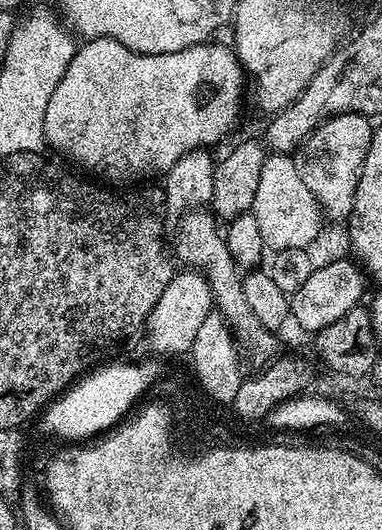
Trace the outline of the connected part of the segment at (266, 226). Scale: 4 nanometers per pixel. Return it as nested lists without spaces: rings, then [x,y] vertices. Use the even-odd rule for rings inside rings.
[[[272,153],[266,157],[251,213],[258,221],[266,247],[273,252],[285,248],[312,247],[312,242],[321,234],[322,206],[316,202],[311,189],[303,184],[294,159],[287,154]]]

